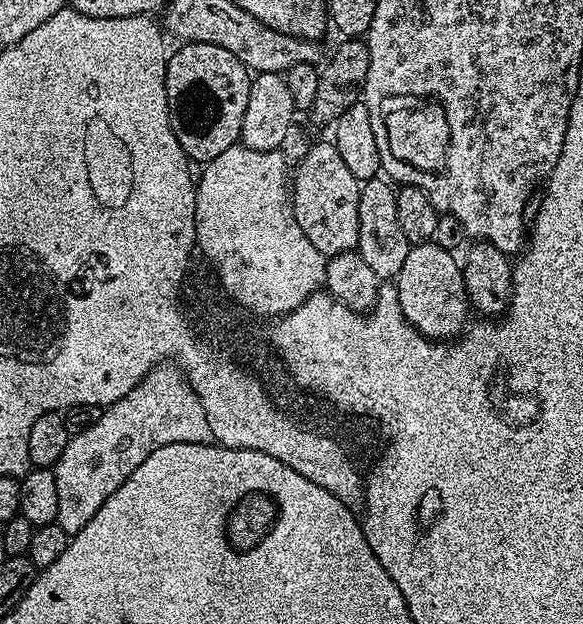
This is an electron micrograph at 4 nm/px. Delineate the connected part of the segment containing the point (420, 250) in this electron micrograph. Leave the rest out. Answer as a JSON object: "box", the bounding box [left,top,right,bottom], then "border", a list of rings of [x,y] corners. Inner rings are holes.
{"box":[396,242,471,342],"border":[[[438,242],[415,244],[408,250],[408,258],[404,258],[404,266],[400,266],[400,274],[396,278],[400,310],[404,310],[404,318],[421,336],[435,342],[449,342],[462,335],[467,327],[466,315],[471,315],[470,299],[466,296],[466,287],[462,277],[462,266],[459,257],[454,257]]]}

